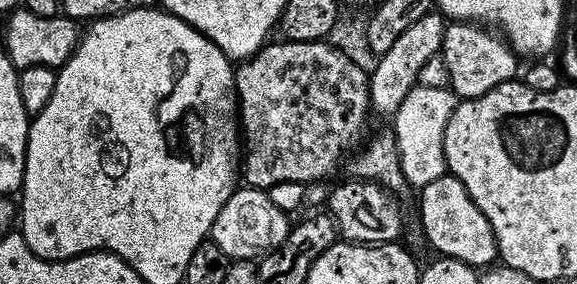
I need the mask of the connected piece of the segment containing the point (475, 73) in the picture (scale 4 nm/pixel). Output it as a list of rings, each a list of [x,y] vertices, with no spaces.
[[[457,20],[447,25],[440,53],[447,69],[449,89],[459,99],[484,96],[484,92],[492,92],[492,88],[511,81],[517,75],[514,73],[517,72],[520,62],[519,55],[511,50],[509,42],[497,33],[491,32],[482,24]]]

